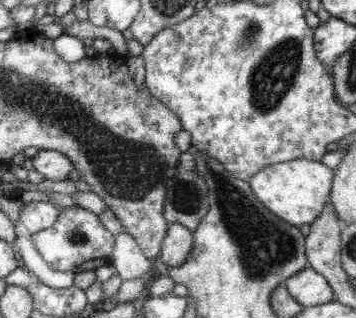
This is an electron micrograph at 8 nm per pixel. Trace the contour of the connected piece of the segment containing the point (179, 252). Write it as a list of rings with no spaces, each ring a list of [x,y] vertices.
[[[180,223],[169,224],[169,230],[165,237],[164,244],[161,246],[161,254],[159,257],[162,263],[166,264],[168,268],[179,267],[182,263],[187,262],[187,256],[193,245],[193,231],[180,225]]]

